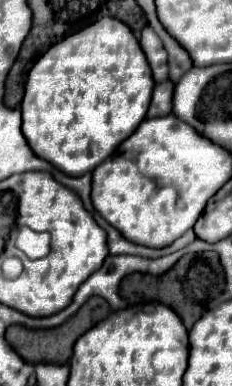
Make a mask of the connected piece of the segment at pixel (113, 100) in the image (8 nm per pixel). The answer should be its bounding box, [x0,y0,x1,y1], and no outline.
[20,17,154,175]

